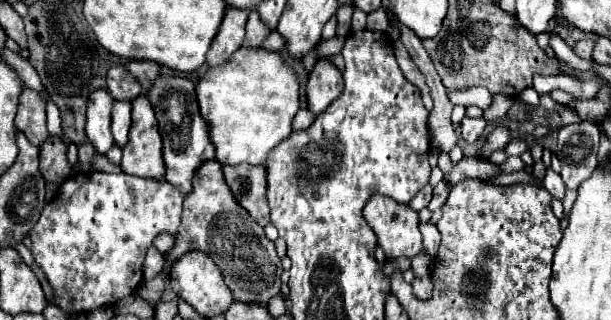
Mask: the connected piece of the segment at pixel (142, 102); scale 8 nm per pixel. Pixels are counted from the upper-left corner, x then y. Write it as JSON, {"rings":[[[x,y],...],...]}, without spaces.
{"rings":[[[147,95],[133,99],[133,125],[129,143],[123,147],[121,169],[129,175],[165,179],[163,143],[155,119],[155,111],[149,105]]]}

